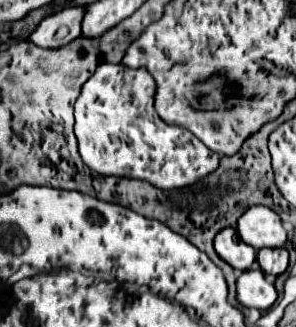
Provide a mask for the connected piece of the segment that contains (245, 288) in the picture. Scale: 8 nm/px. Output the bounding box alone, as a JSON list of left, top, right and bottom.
[236,269,278,311]

